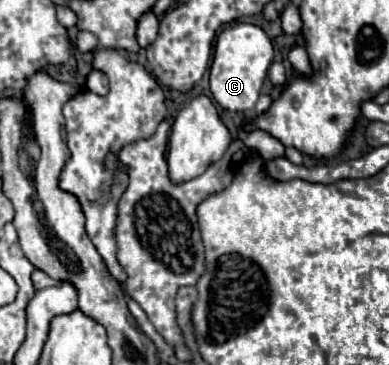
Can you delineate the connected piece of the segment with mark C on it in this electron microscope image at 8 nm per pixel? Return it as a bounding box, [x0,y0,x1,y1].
[209,23,273,111]

